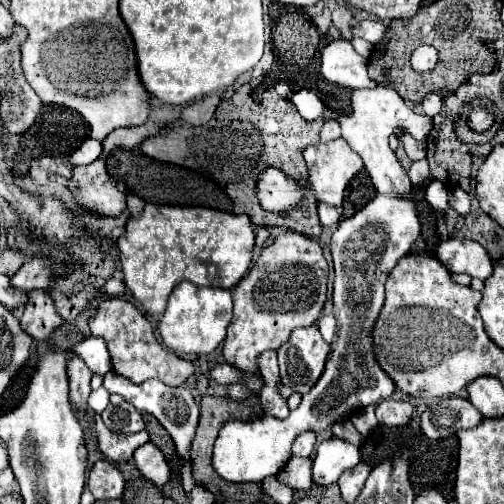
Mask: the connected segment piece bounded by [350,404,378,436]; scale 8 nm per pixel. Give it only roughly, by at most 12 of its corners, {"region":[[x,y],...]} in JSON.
{"region":[[372,404],[352,414],[354,428],[368,436],[378,424]]}

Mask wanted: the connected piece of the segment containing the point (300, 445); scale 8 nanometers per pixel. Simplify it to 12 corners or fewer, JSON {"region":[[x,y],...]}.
{"region":[[302,432],[292,444],[294,456],[310,456],[316,444],[314,432]]}

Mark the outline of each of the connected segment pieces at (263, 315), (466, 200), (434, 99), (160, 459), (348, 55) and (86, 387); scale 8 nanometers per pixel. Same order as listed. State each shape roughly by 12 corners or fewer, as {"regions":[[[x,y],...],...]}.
{"regions":[[[300,232],[274,238],[234,290],[222,344],[256,372],[326,302],[328,262]],[[462,188],[450,190],[450,206],[458,214],[470,210],[470,196]],[[428,92],[422,100],[426,116],[436,116],[442,108],[442,98]],[[152,442],[134,452],[144,478],[156,486],[170,482],[170,466]],[[348,40],[322,50],[328,82],[362,90],[376,88],[366,58]],[[68,354],[70,398],[86,410],[92,372],[80,356]]]}

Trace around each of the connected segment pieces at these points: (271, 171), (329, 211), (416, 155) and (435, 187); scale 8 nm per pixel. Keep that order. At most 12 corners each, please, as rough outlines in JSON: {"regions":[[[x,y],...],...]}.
{"regions":[[[276,166],[256,180],[266,212],[288,214],[304,200],[302,184]],[[318,206],[322,226],[338,224],[340,214],[336,208]],[[398,136],[412,162],[426,158],[426,142]],[[440,180],[430,182],[426,200],[446,212],[448,188]]]}

